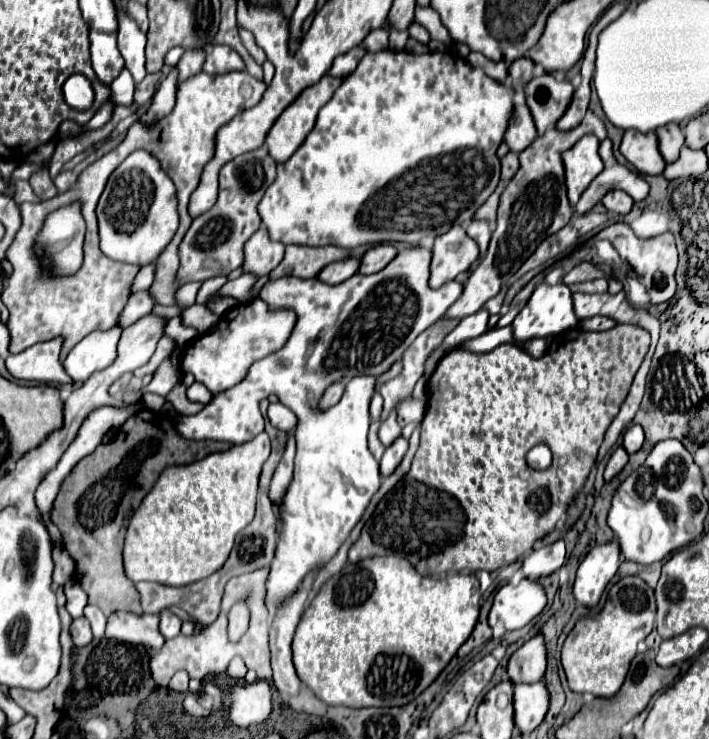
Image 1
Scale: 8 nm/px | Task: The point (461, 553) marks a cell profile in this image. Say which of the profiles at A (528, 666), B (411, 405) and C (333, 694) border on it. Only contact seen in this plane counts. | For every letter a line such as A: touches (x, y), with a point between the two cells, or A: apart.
A: apart
B: touches (424, 413)
C: touches (393, 554)

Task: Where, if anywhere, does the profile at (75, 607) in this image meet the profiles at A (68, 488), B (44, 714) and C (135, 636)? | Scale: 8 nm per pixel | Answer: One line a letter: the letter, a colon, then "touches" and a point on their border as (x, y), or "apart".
A: touches (83, 589)
B: touches (68, 612)
C: apart

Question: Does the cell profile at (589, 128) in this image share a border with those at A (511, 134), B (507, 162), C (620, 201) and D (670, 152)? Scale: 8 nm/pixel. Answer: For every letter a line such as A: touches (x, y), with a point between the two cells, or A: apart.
A: touches (528, 145)
B: touches (518, 168)
C: apart
D: apart

